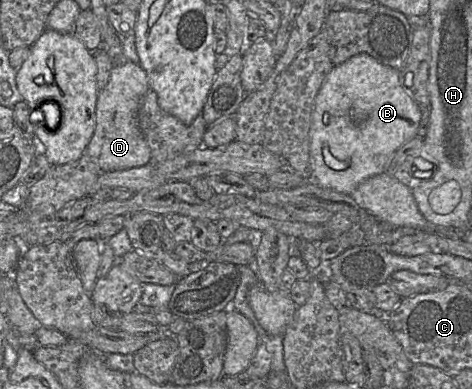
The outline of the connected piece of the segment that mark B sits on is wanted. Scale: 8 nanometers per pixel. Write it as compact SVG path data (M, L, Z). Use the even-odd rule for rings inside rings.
M366 53L357 54L333 66L316 95L311 114L309 152L312 181L323 188L352 194L361 182L386 171L392 155L417 136L420 118L418 104L406 92L406 86L400 84L400 70L381 64ZM354 110L365 112L366 119L362 123L353 122Z

